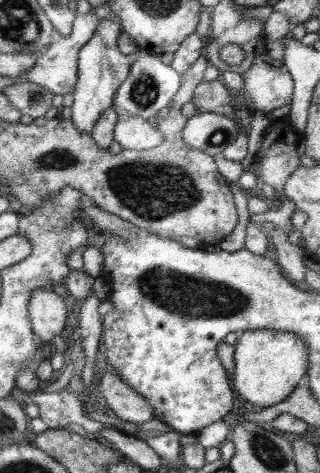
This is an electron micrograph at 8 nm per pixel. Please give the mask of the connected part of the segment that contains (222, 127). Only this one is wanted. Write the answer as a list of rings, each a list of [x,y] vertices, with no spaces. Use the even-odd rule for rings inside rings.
[[[200,112],[185,122],[181,137],[187,145],[212,157],[223,152],[241,134],[239,123],[223,114]]]

